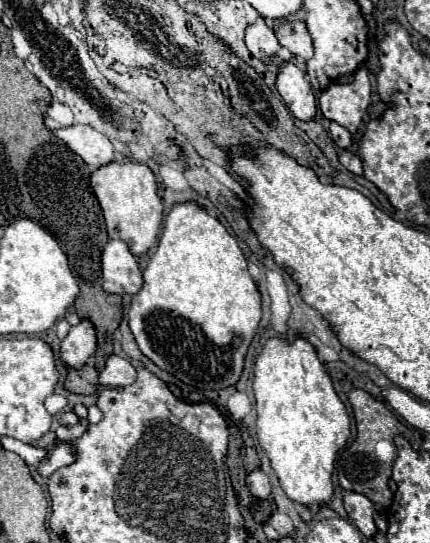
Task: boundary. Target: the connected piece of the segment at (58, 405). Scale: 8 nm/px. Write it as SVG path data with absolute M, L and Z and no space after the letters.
M53 393L53 395L49 395L49 397L45 399L45 409L47 409L51 415L63 411L65 405L67 405L67 399L65 399L63 395L59 395L59 393Z

